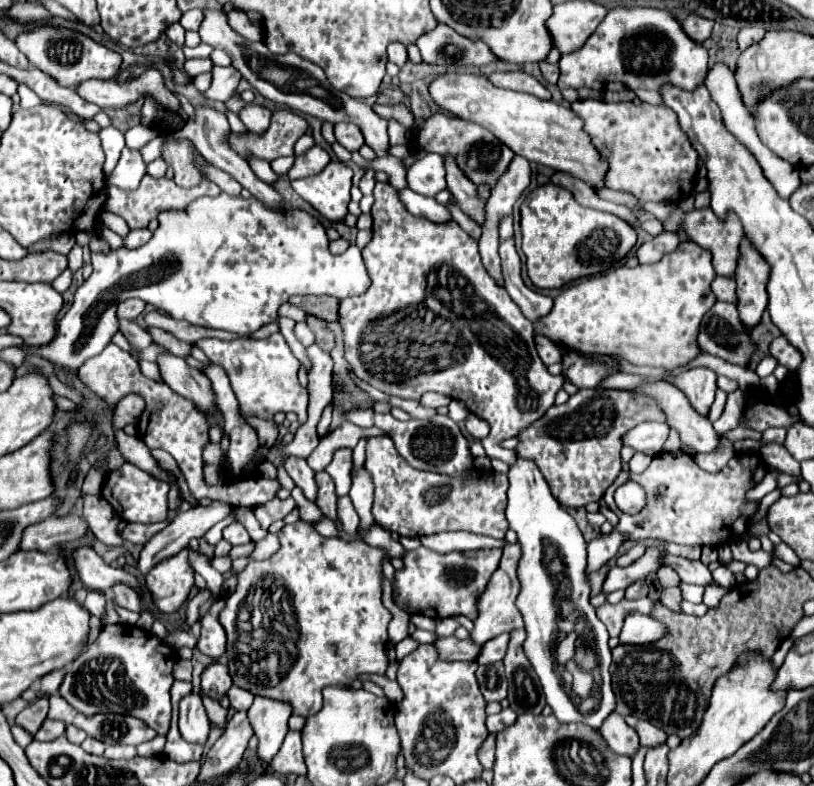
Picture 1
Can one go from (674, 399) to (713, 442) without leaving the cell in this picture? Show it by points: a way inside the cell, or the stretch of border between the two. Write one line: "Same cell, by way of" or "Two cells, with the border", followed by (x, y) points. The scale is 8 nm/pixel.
Same cell, by way of (691, 417)

